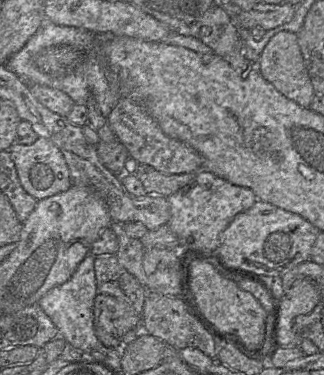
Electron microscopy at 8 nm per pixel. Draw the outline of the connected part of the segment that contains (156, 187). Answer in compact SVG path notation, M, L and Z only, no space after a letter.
M139 164L135 167L134 175L142 182L148 195L167 198L191 183L196 173L164 174L149 165Z

